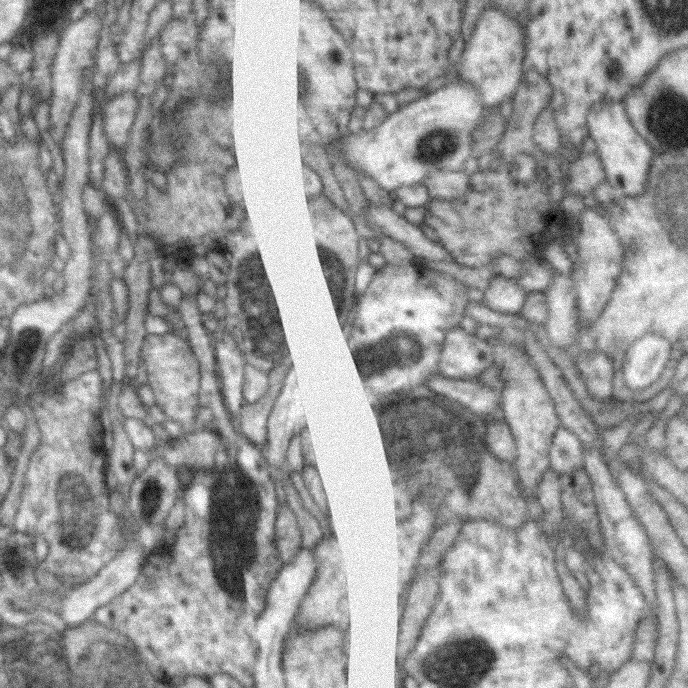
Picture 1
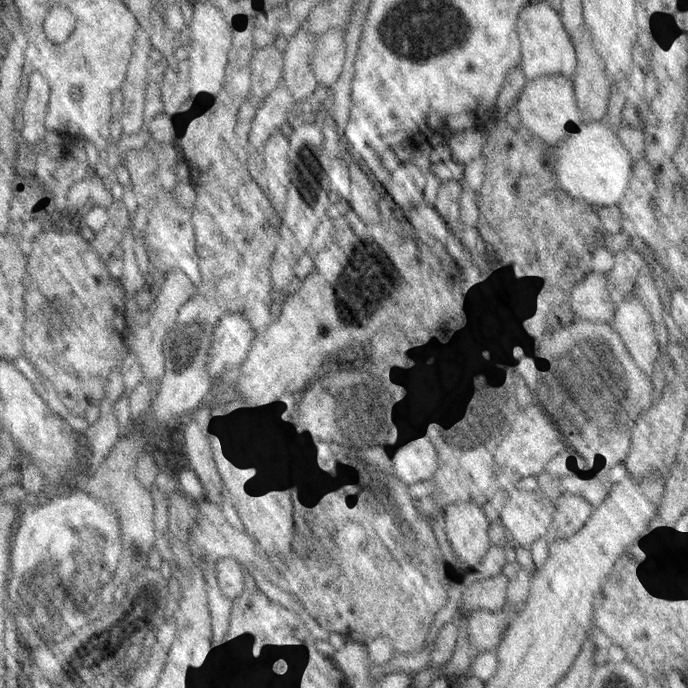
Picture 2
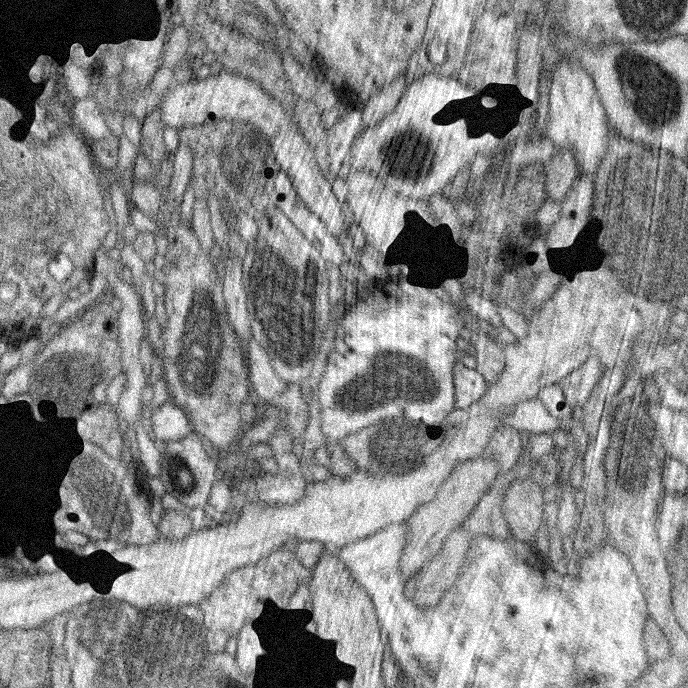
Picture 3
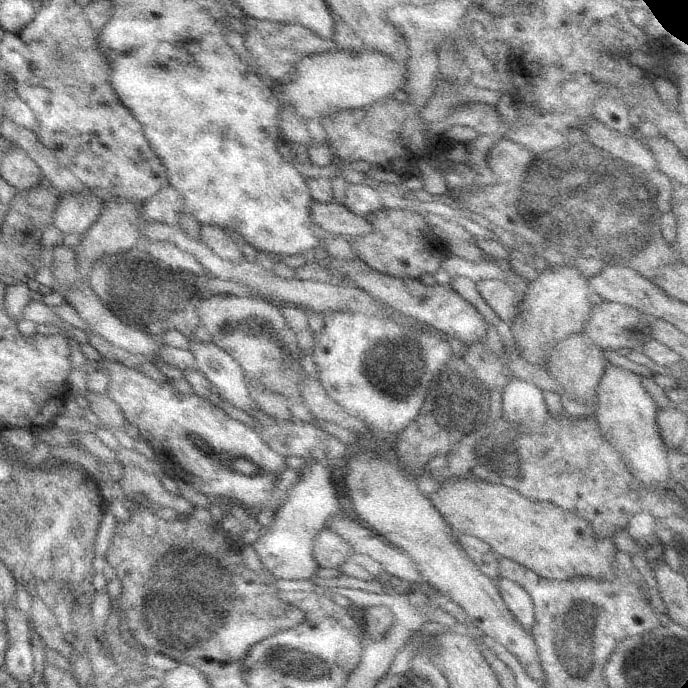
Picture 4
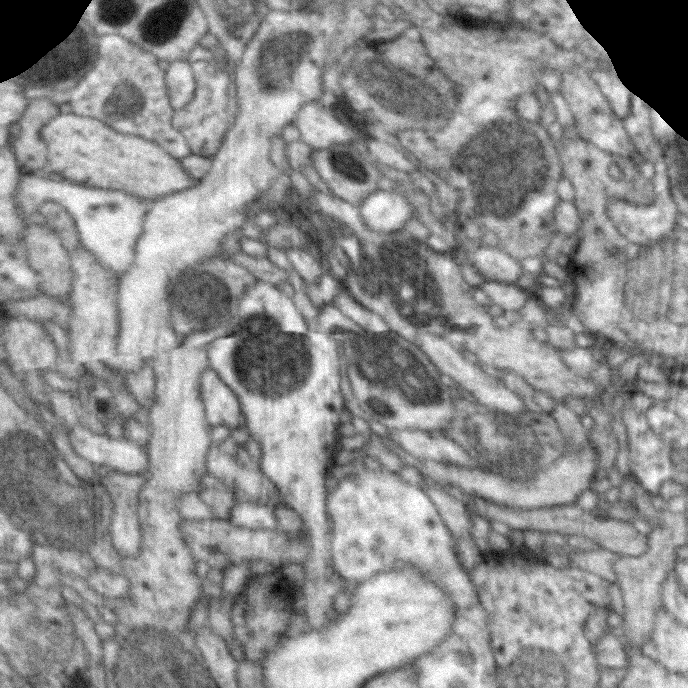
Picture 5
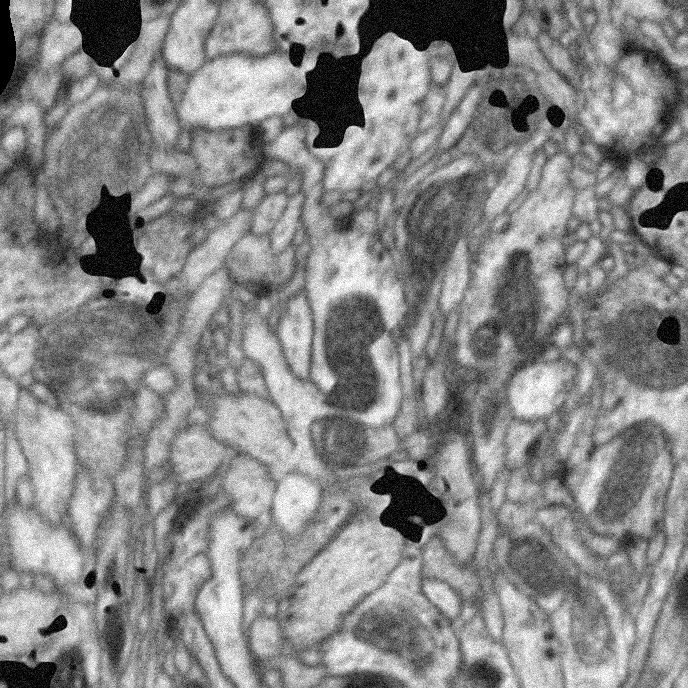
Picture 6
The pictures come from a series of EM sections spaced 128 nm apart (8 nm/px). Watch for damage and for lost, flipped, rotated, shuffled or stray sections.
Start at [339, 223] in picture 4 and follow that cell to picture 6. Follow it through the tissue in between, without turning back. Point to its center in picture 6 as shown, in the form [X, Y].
[283, 236]

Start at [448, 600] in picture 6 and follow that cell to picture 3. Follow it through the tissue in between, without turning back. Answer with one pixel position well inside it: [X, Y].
[251, 644]

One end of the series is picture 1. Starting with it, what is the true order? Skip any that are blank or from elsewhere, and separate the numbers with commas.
1, 3, 5, 6, 4, 2

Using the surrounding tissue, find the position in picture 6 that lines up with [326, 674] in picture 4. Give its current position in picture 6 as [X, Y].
[620, 505]

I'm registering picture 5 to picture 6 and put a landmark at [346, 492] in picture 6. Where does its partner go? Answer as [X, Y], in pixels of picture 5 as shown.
[170, 242]

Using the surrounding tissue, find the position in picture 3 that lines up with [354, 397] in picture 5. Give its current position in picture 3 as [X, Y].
[332, 299]

